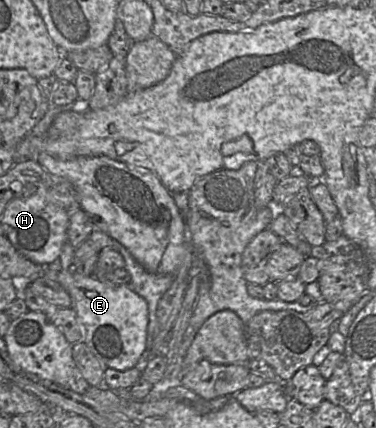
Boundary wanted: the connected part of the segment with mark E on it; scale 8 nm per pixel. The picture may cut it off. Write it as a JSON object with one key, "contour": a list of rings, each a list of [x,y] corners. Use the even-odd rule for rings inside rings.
{"contour":[[[60,258],[44,267],[44,275],[59,282],[71,297],[72,308],[77,313],[78,322],[84,332],[84,343],[91,352],[107,367],[124,371],[135,367],[147,349],[147,328],[149,323],[147,301],[133,291],[127,284],[113,285],[98,280],[95,276],[83,276],[65,270],[60,265]]]}

